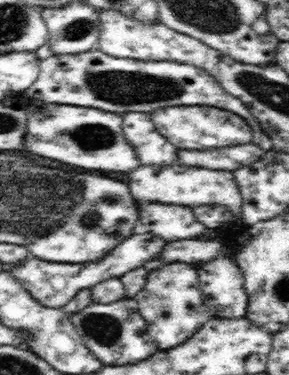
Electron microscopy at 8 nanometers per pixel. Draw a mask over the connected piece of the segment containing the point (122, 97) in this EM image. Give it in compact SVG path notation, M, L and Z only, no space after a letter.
M98 48L84 51L83 54L53 55L42 59L40 75L25 95L32 100L44 100L50 104L72 104L115 112L124 115L128 112L149 113L158 108L170 106L216 106L233 114L240 114L250 124L254 134L252 142L265 151L273 148L273 142L252 111L238 98L224 92L224 88L204 69L171 61L142 61L130 58L114 58Z

